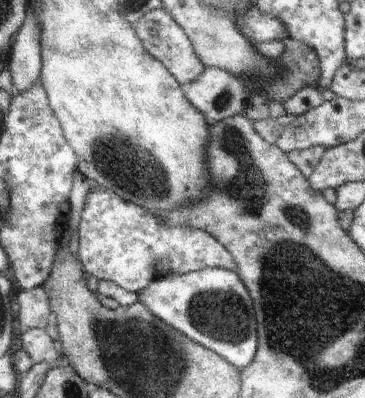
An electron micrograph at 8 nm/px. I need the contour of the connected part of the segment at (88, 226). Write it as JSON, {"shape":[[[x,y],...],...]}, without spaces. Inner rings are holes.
{"shape":[[[94,186],[87,194],[81,212],[78,234],[78,256],[87,275],[94,276],[98,280],[112,281],[120,285],[120,288],[133,293],[144,290],[159,276],[156,272],[156,264],[161,260],[170,262],[170,273],[172,274],[188,274],[214,267],[235,271],[238,267],[238,262],[231,252],[211,233],[188,226],[164,226],[148,209],[122,200],[116,193],[99,186]]]}

